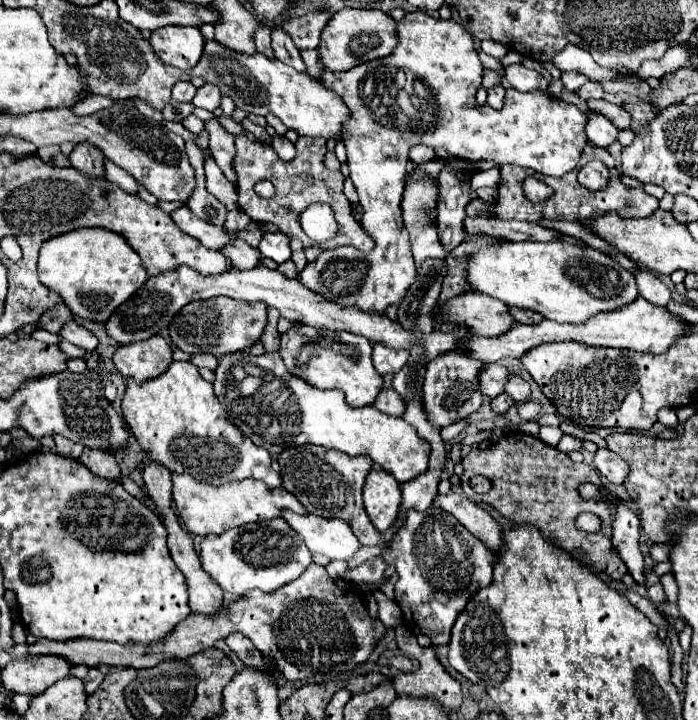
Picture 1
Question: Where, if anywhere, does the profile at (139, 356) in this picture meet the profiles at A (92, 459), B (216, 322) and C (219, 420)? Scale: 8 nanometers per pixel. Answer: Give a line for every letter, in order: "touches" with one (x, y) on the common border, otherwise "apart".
A: apart
B: touches (169, 341)
C: touches (150, 378)

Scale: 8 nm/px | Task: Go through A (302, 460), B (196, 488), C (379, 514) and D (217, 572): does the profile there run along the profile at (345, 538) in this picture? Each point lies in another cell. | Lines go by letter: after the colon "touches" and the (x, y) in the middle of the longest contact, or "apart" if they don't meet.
A: touches (343, 520)
B: touches (293, 512)
C: apart
D: touches (298, 534)

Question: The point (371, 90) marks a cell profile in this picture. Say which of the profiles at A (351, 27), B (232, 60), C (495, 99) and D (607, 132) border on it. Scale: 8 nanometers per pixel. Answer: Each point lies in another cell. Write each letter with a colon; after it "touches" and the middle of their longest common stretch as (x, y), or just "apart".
A: touches (368, 60)
B: touches (343, 102)
C: touches (502, 103)
D: touches (584, 129)

